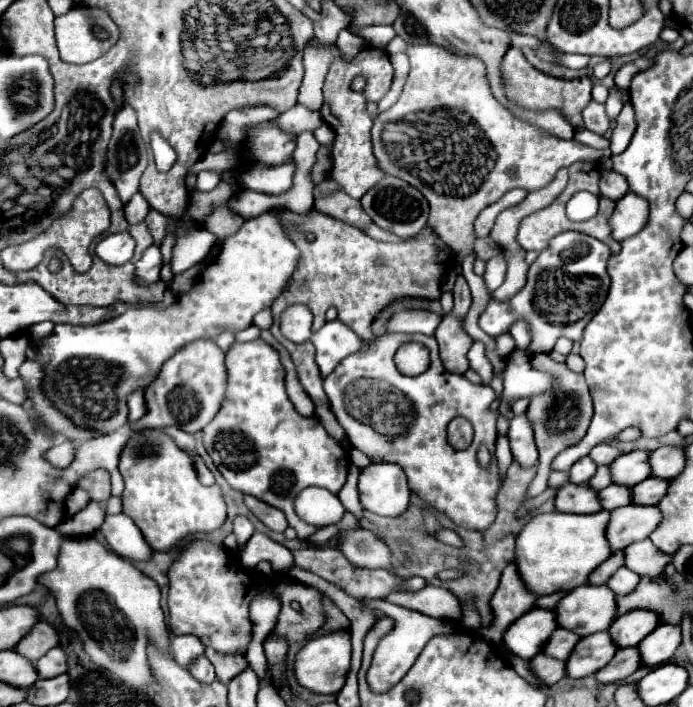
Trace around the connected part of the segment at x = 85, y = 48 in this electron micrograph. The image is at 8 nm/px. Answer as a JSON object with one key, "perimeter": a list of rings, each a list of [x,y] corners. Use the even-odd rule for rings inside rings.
{"perimeter":[[[74,6],[64,16],[58,16],[54,20],[56,28],[56,42],[60,50],[60,58],[70,64],[86,64],[96,58],[100,58],[104,52],[108,52],[120,38],[120,28],[112,20],[112,16],[102,8],[84,8]]]}

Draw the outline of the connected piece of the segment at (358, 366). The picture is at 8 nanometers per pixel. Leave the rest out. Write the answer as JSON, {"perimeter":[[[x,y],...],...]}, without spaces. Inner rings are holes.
{"perimeter":[[[384,334],[380,338],[374,338],[368,348],[362,348],[360,352],[344,358],[330,376],[324,378],[324,392],[330,400],[330,408],[336,416],[336,420],[340,422],[340,426],[346,430],[348,442],[352,448],[364,452],[372,462],[392,462],[398,464],[406,476],[408,476],[408,486],[414,494],[418,494],[418,498],[422,502],[426,502],[428,506],[432,506],[436,512],[448,516],[454,524],[468,528],[468,530],[484,530],[488,528],[488,524],[492,524],[492,520],[496,518],[496,496],[500,486],[504,484],[504,476],[498,472],[496,466],[495,440],[497,439],[497,420],[498,416],[504,416],[506,420],[512,420],[512,404],[518,398],[532,398],[544,392],[554,390],[558,384],[558,378],[552,372],[542,372],[536,370],[530,364],[530,358],[526,356],[526,352],[512,352],[508,366],[506,366],[506,378],[504,378],[504,390],[498,396],[490,386],[476,386],[472,382],[468,382],[464,376],[460,374],[452,374],[448,372],[438,356],[438,344],[432,336],[424,336],[424,334]],[[402,342],[422,342],[424,346],[428,346],[430,350],[430,368],[414,378],[408,378],[404,374],[400,374],[394,366],[394,354],[396,348]],[[494,400],[500,400],[500,406],[496,412],[490,412],[488,406]],[[452,418],[468,418],[472,428],[474,428],[474,440],[470,444],[470,448],[466,450],[454,450],[448,442],[446,442],[446,426],[450,424]],[[480,444],[486,444],[490,454],[492,454],[492,464],[488,470],[482,470],[476,462],[476,450]]]}

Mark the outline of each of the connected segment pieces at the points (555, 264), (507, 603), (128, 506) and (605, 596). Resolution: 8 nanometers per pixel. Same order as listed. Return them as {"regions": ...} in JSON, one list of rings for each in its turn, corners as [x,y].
{"regions":[[[[562,232],[556,238],[550,240],[550,246],[546,250],[542,250],[538,254],[538,258],[530,264],[528,268],[528,280],[526,286],[522,290],[518,290],[510,300],[494,300],[490,298],[484,312],[478,318],[478,326],[488,334],[488,336],[500,336],[502,332],[508,332],[512,328],[512,324],[516,322],[526,322],[528,330],[530,330],[530,346],[528,346],[528,356],[536,356],[540,352],[550,352],[556,344],[558,338],[570,338],[570,340],[580,340],[582,332],[586,328],[586,324],[596,316],[596,312],[600,310],[600,306],[604,304],[606,296],[608,296],[608,288],[610,288],[610,276],[606,272],[606,264],[610,258],[610,248],[588,236],[582,232]]],[[[508,564],[508,568],[502,572],[496,592],[490,598],[490,610],[494,618],[490,626],[478,628],[478,634],[492,644],[500,644],[504,628],[512,624],[516,618],[520,618],[524,612],[532,610],[534,600],[536,596],[524,592],[524,584],[520,584],[520,576],[516,576],[516,568]]],[[[162,430],[132,436],[120,458],[120,474],[124,478],[124,514],[136,522],[146,542],[158,552],[170,552],[188,536],[210,534],[226,520],[220,486],[202,486],[194,474],[192,458]]],[[[584,584],[580,588],[574,588],[566,596],[562,596],[558,600],[556,608],[554,608],[558,626],[578,634],[580,638],[582,636],[590,636],[594,632],[602,632],[616,618],[616,600],[614,598],[616,596],[610,592],[608,586],[590,586],[590,584]]]]}

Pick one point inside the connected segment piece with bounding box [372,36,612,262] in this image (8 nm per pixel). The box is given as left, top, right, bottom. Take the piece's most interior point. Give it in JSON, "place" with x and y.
{"place":[447,135]}

